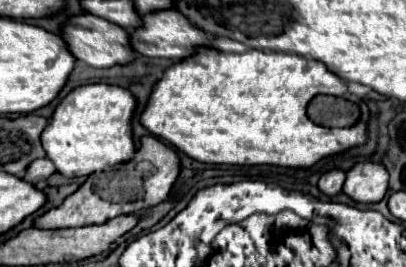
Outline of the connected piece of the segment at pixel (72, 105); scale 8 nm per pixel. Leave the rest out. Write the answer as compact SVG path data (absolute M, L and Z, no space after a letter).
M83 84L73 88L57 108L53 110L49 118L49 126L45 126L45 132L41 132L41 144L47 154L47 158L55 164L57 172L67 176L67 178L77 178L77 176L89 176L91 172L107 170L119 162L129 162L135 144L131 138L131 116L135 110L135 98L129 90L113 84Z

